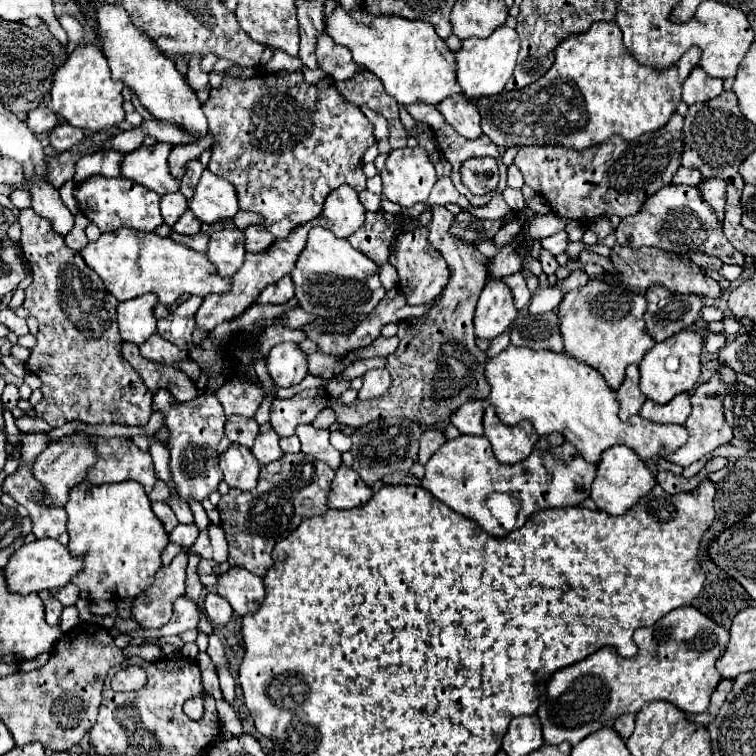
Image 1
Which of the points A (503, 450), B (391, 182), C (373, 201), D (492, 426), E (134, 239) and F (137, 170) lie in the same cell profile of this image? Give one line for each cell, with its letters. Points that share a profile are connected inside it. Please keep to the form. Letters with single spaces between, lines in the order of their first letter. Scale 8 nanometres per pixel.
A D
B
C
E
F

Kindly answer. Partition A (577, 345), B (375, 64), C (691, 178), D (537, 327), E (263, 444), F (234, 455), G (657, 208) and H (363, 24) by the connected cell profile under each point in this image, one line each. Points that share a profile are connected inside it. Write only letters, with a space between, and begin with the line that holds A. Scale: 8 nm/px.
A
B H
C
D
E
F
G

